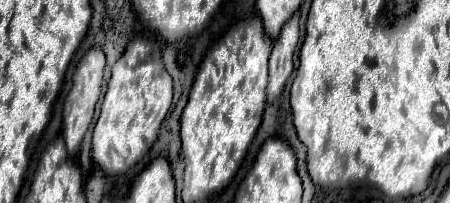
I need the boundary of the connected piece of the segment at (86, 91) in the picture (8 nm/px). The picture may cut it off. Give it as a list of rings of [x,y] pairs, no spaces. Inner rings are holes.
[[[92,47],[90,51],[86,51],[86,55],[80,59],[80,63],[74,69],[74,77],[72,77],[72,89],[64,101],[64,121],[62,121],[62,135],[66,141],[66,149],[70,153],[70,157],[76,157],[80,151],[80,143],[82,137],[94,117],[94,107],[96,101],[100,97],[100,87],[102,87],[102,71],[106,65],[106,55],[100,47]]]

